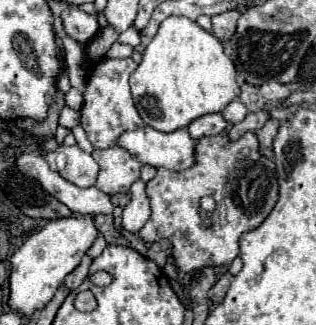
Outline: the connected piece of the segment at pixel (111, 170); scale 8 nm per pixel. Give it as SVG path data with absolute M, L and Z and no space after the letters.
M117 145L109 149L95 149L93 159L99 163L99 177L95 187L107 195L129 193L131 183L139 179L141 163Z

